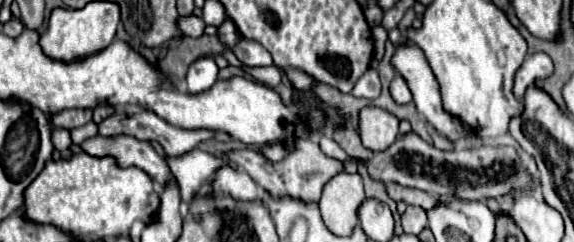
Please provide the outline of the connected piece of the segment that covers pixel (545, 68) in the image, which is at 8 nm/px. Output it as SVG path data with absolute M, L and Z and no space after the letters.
M547 53L527 55L523 69L519 69L519 73L515 75L515 97L523 99L529 85L535 85L537 81L551 77L551 73L553 73L553 61Z

